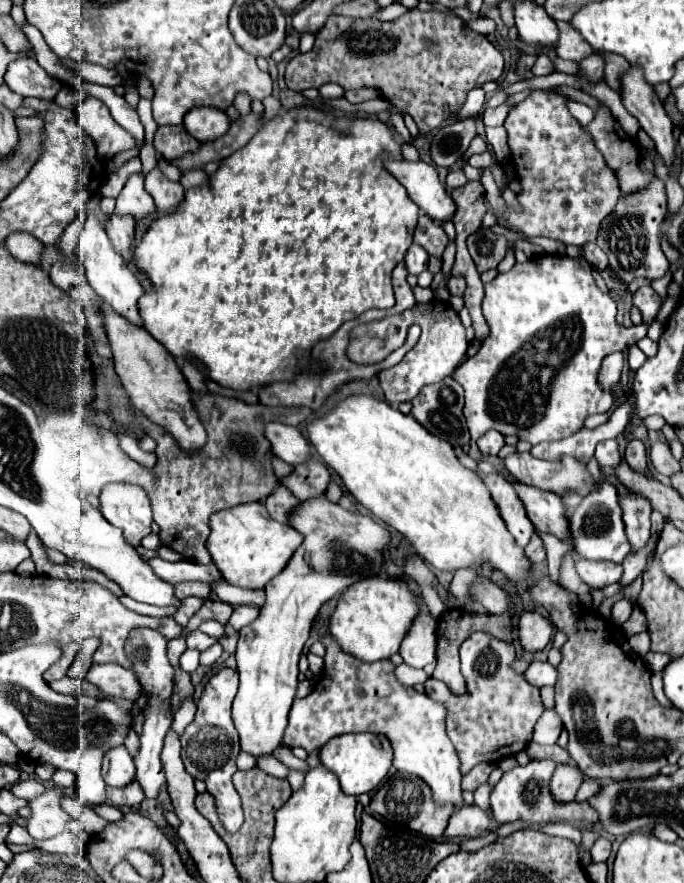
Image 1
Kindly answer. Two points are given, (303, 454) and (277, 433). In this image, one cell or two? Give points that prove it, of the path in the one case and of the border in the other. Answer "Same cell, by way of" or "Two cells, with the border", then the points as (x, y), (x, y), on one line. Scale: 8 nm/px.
Same cell, by way of (291, 442)

